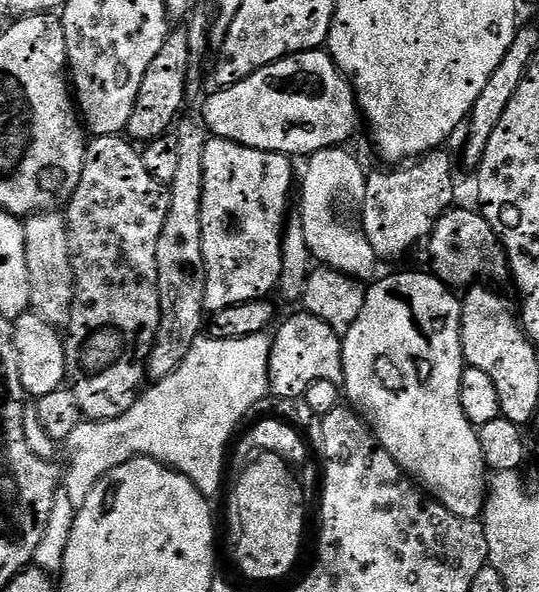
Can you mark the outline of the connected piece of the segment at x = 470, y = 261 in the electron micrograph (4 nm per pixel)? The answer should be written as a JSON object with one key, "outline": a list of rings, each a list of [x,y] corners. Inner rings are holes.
{"outline":[[[457,205],[445,211],[443,217],[439,217],[435,229],[429,234],[423,250],[429,254],[428,270],[453,289],[465,289],[478,281],[510,278],[509,263],[505,259],[501,242],[477,209],[468,211],[467,208]]]}

